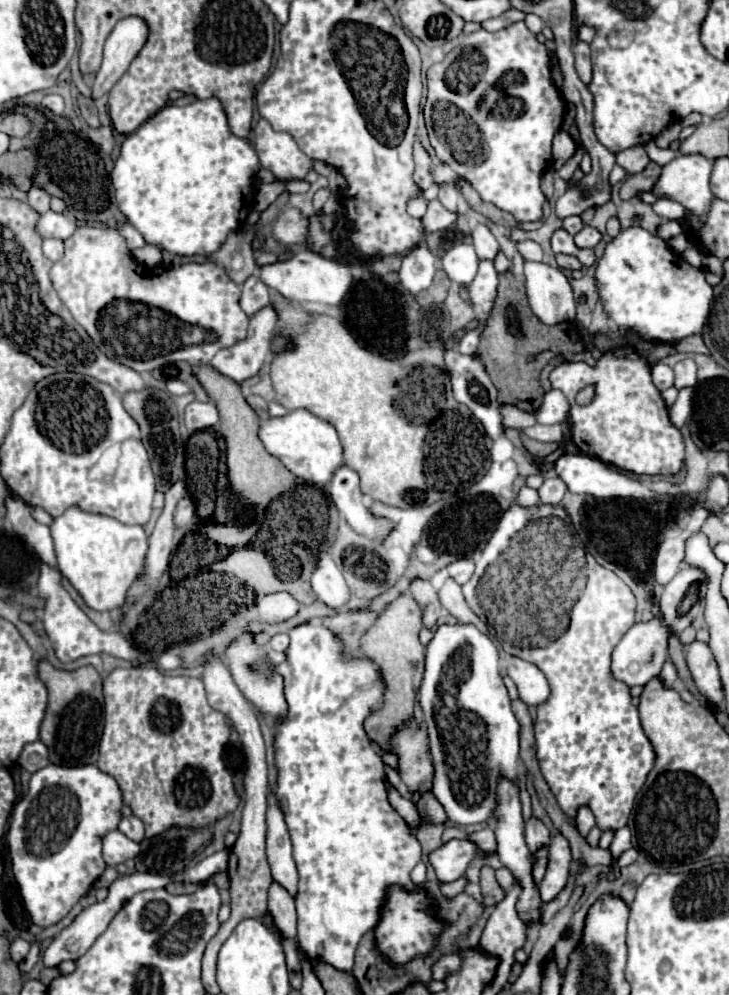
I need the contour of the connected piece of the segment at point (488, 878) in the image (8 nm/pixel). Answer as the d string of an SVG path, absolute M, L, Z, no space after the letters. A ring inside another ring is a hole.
M489 866L481 868L481 894L483 894L483 906L495 906L505 896L495 880L495 870Z

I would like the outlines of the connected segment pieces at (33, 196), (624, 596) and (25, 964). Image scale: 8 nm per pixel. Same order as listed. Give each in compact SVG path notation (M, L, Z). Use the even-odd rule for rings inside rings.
M33 186L27 194L29 194L29 206L31 206L35 212L43 214L43 212L49 210L49 200L51 200L51 196L45 194L45 190Z
M591 554L587 566L587 584L581 598L577 600L577 606L573 606L569 630L551 646L527 650L509 646L509 654L535 664L545 674L551 688L549 698L541 706L537 706L535 744L541 774L549 784L549 790L553 792L557 804L571 818L577 816L577 810L581 806L587 806L595 814L597 826L601 830L619 830L627 824L627 818L633 812L635 796L645 784L649 770L653 768L655 752L639 724L637 708L631 706L629 686L613 678L611 674L611 652L623 638L623 634L635 624L635 596L619 576L599 566Z
M37 941L32 943L29 953L26 958L19 964L22 973L30 972L36 963L41 959L40 953L42 952L40 943Z

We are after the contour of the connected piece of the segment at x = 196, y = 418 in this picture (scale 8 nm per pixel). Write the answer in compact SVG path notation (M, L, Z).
M191 402L185 410L185 426L189 432L211 428L219 422L219 412L213 402Z

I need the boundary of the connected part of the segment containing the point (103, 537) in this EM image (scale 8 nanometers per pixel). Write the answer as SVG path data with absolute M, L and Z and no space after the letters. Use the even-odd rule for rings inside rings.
M71 506L61 516L53 518L49 528L57 566L77 588L87 606L93 610L115 610L121 606L121 602L125 602L125 590L131 586L137 570L141 570L141 558L145 558L145 530L141 526L121 524L103 514L83 512L77 506Z

